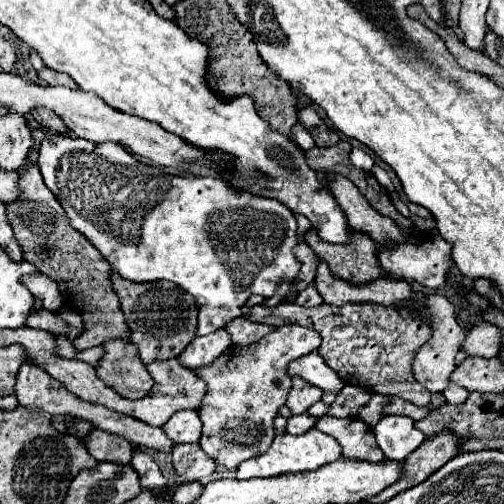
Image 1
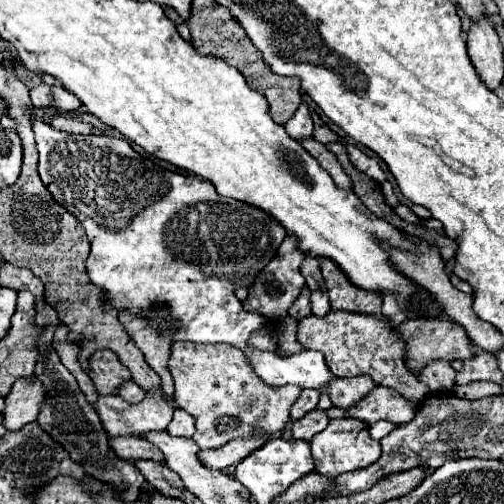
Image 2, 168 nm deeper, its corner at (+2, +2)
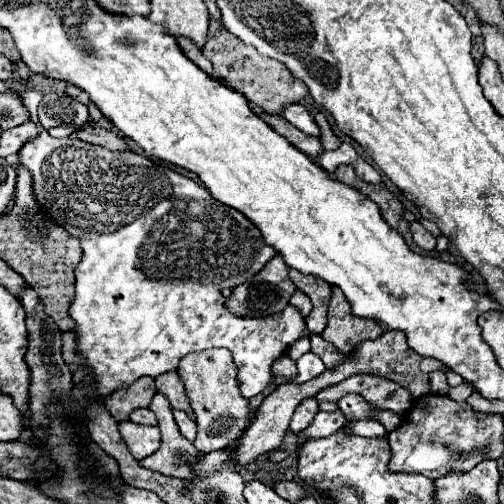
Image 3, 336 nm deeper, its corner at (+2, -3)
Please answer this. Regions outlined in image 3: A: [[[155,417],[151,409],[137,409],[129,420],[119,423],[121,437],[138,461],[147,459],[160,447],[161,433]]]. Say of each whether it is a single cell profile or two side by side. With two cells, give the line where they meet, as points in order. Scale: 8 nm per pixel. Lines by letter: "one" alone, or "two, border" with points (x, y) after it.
A: two, border (128, 420), (147, 426), (156, 426)

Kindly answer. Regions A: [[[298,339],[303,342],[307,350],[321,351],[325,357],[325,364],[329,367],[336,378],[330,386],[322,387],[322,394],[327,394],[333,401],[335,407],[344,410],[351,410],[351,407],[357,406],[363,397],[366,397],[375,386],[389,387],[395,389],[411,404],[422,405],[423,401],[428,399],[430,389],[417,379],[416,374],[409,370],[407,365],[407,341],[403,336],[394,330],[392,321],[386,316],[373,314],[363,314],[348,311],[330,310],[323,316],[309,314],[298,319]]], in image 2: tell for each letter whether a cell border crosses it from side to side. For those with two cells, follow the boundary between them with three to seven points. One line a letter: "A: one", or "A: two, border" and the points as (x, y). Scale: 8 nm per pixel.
A: two, border (336, 378), (339, 376), (351, 377), (366, 374), (376, 385)

